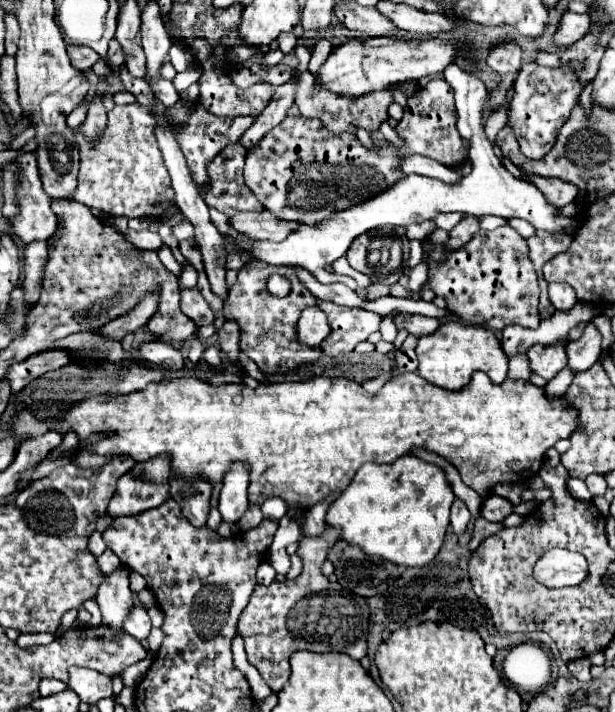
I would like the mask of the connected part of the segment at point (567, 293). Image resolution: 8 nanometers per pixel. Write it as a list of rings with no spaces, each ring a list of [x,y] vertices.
[[[550,283],[548,287],[550,287],[550,301],[554,303],[556,309],[562,309],[562,311],[570,309],[578,301],[574,289],[570,289],[570,285],[566,283]]]

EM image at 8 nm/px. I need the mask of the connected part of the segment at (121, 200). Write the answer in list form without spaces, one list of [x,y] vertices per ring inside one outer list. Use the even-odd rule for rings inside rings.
[[[134,101],[116,105],[108,111],[108,123],[106,129],[102,129],[102,137],[88,139],[76,129],[74,137],[80,149],[80,171],[74,199],[108,215],[164,217],[174,205],[174,191],[154,137],[154,125],[156,119],[152,113]]]

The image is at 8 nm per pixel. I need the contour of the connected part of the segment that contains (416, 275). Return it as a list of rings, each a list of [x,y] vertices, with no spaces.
[[[424,261],[420,265],[416,265],[412,271],[410,271],[410,285],[408,285],[408,291],[420,291],[420,287],[424,285],[426,281],[426,267],[424,267]]]

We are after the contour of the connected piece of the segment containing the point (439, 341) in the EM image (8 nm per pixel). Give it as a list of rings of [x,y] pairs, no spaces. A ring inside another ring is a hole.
[[[448,319],[438,327],[438,331],[420,337],[416,345],[416,355],[420,363],[418,375],[450,391],[462,389],[462,385],[470,381],[470,375],[474,371],[484,371],[494,383],[502,383],[508,371],[508,357],[502,351],[502,345],[496,339],[496,335],[486,327],[466,325],[460,323],[458,319]]]

